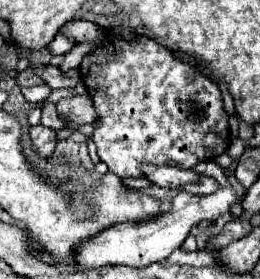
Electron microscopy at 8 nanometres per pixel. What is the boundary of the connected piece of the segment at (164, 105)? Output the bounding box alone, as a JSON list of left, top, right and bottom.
[60,21,230,179]

